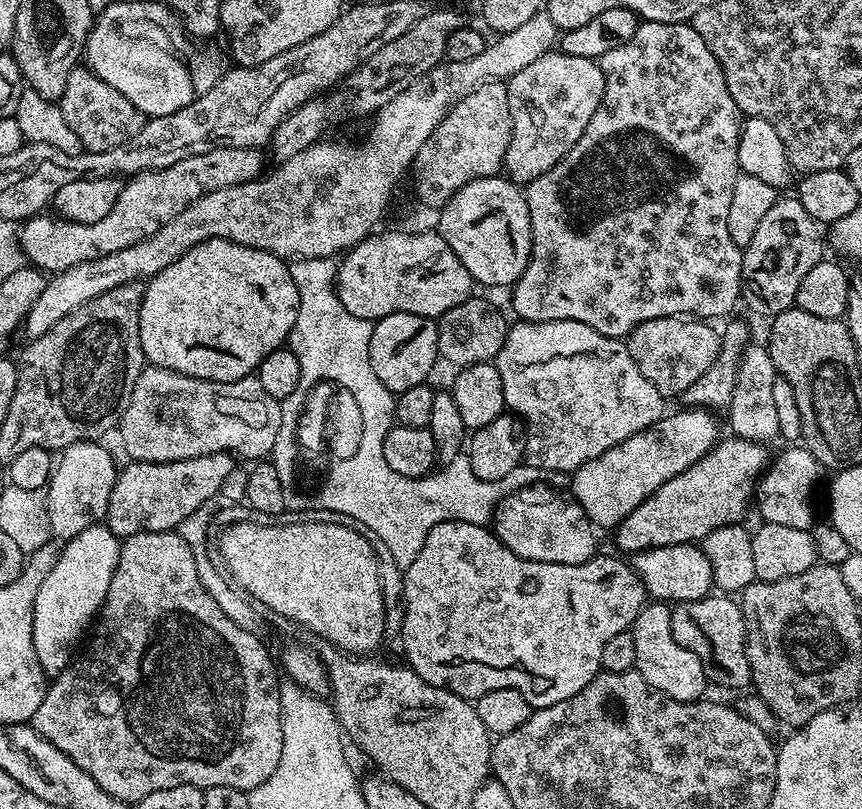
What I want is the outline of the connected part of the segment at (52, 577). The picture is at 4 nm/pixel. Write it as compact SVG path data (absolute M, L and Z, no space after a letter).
M107 523L90 525L61 547L58 562L54 562L54 570L50 570L50 574L46 574L46 582L38 586L38 598L34 598L34 650L38 654L38 662L45 677L54 678L68 668L77 655L86 633L93 627L104 604L106 590L110 588L110 578L114 578L114 570L118 566L121 543L121 537L115 536L108 529Z

